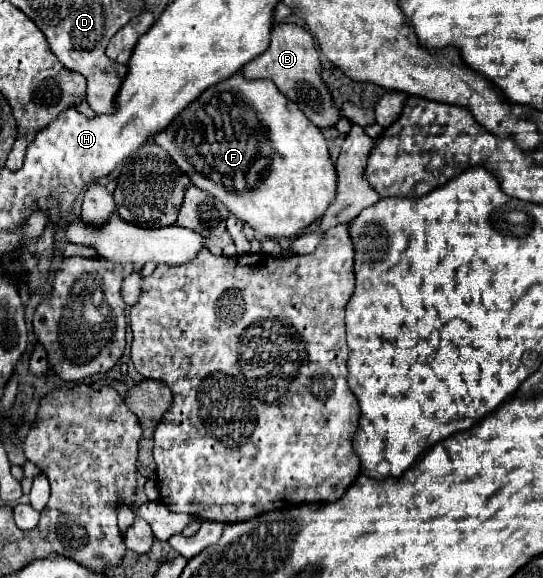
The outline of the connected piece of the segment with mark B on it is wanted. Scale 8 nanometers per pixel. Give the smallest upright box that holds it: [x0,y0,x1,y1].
[243,24,339,128]

